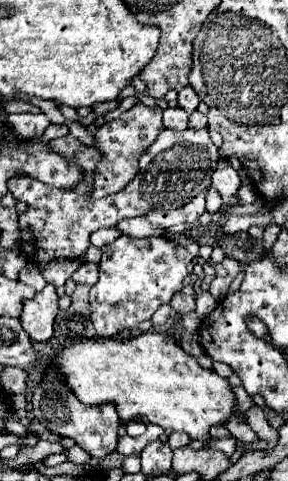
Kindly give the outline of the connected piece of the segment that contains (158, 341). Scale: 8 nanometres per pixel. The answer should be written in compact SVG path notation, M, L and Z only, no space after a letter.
M147 331L133 339L95 339L81 341L55 355L53 363L63 373L73 393L87 405L113 401L121 419L135 415L147 417L149 423L171 431L183 431L195 441L209 443L211 427L223 427L231 419L247 423L247 415L235 411L235 393L229 379L205 369L195 357L167 333Z

